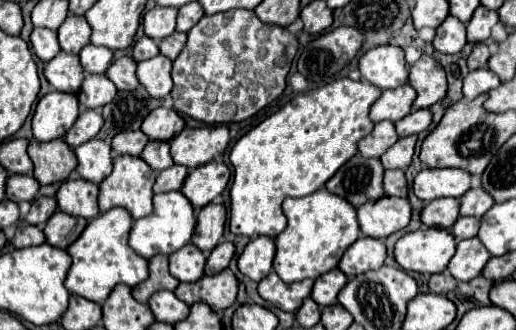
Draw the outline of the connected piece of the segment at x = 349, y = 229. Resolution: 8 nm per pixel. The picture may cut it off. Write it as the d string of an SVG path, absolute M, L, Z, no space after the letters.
M320 188L304 198L286 198L282 210L288 218L288 226L276 238L274 270L284 282L298 282L304 278L316 280L324 272L330 272L338 266L346 248L360 236L356 208L326 188Z

